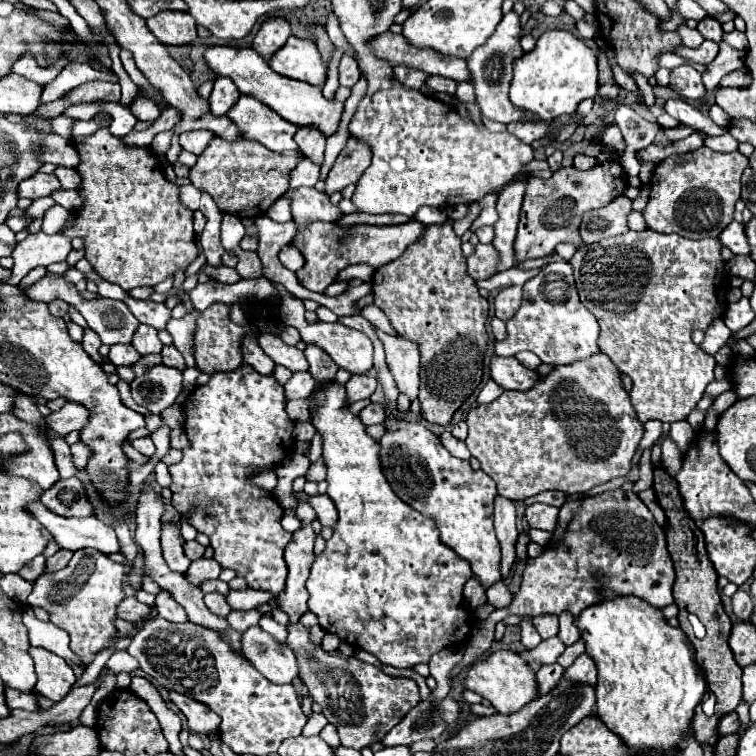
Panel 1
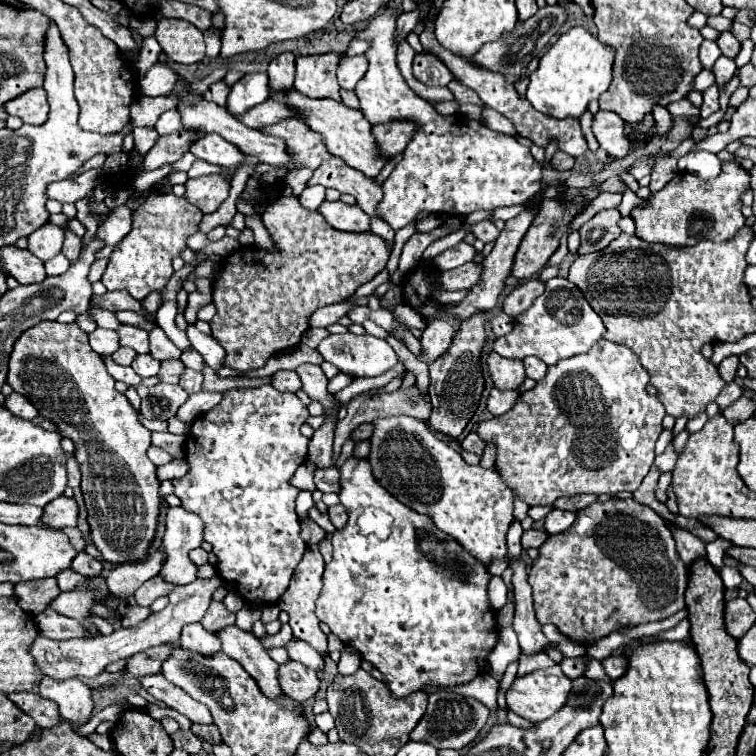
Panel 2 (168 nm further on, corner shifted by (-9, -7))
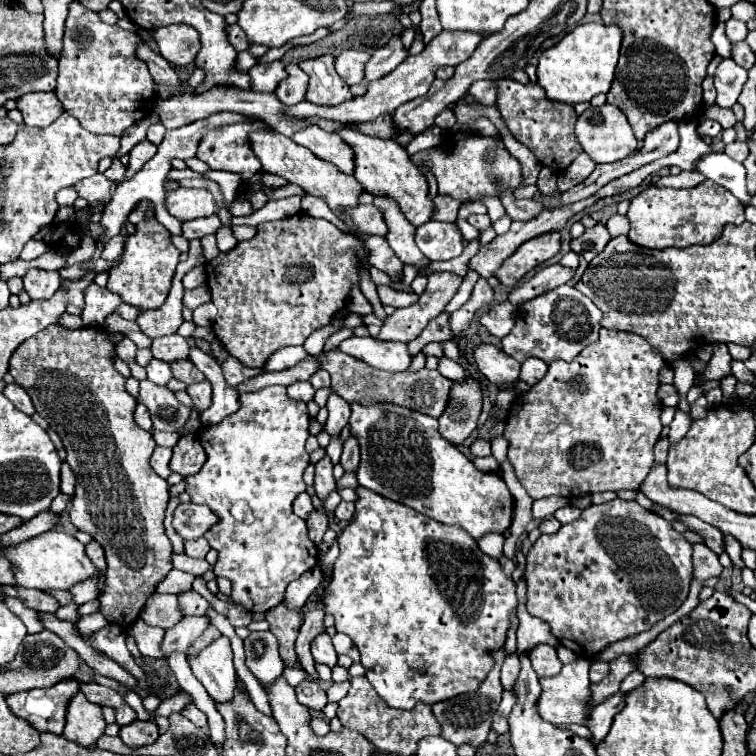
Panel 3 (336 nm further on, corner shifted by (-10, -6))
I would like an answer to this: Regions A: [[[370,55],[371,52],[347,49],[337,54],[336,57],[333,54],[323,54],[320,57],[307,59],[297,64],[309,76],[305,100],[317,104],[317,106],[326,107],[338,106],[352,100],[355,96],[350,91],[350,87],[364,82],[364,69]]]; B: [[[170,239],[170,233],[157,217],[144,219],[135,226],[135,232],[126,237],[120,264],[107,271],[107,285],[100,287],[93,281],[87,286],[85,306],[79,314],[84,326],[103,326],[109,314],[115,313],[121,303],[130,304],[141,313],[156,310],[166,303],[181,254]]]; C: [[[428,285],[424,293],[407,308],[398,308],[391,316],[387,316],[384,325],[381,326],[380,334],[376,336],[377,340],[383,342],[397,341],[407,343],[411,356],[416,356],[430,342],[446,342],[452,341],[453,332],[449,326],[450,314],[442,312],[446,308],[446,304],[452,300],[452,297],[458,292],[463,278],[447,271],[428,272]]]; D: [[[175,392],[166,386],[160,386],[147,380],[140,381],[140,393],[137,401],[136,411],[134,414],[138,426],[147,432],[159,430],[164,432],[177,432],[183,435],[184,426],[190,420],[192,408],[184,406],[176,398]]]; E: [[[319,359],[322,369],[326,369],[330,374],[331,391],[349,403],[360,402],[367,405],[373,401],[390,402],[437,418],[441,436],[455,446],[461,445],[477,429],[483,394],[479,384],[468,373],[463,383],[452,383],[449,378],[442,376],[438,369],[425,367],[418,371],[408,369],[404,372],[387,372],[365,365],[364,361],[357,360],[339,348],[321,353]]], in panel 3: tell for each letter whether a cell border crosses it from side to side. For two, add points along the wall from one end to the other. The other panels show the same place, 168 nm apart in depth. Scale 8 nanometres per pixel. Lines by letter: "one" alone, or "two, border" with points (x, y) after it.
A: two, border (335, 57), (335, 72), (349, 87)
B: two, border (105, 287), (115, 293), (121, 302)
C: two, border (441, 313), (438, 313), (422, 331), (407, 343)
D: two, border (139, 403), (146, 408), (154, 430)
E: two, border (453, 383), (448, 391), (447, 406), (439, 415), (439, 418)

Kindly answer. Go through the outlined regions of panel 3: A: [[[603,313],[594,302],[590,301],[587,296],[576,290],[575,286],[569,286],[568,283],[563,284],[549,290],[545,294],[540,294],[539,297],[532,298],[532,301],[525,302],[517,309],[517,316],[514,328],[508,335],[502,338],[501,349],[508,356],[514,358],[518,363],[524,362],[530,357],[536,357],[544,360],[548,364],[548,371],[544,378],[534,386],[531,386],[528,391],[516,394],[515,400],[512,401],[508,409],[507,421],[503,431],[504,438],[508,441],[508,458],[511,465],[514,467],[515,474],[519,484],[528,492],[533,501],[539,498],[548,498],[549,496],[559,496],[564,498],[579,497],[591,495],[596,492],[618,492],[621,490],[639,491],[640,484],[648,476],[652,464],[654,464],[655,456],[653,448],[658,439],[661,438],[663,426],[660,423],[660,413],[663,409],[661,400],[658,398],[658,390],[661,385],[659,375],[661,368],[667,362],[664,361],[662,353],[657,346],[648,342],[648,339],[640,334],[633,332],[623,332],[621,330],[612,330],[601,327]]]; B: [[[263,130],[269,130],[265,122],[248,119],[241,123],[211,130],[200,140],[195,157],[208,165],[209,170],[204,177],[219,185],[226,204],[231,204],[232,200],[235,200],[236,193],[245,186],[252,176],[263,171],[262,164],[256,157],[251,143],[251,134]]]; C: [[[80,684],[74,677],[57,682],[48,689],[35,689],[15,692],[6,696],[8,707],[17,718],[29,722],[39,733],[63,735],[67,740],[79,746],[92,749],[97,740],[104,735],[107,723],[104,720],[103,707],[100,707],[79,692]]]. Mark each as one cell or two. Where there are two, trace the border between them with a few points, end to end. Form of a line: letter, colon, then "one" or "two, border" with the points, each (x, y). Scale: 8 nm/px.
A: two, border (601, 327), (597, 339), (588, 343), (573, 358), (555, 359), (548, 364)
B: two, border (209, 170), (224, 169), (234, 171), (241, 179), (241, 187)
C: two, border (78, 691), (67, 703), (63, 734)

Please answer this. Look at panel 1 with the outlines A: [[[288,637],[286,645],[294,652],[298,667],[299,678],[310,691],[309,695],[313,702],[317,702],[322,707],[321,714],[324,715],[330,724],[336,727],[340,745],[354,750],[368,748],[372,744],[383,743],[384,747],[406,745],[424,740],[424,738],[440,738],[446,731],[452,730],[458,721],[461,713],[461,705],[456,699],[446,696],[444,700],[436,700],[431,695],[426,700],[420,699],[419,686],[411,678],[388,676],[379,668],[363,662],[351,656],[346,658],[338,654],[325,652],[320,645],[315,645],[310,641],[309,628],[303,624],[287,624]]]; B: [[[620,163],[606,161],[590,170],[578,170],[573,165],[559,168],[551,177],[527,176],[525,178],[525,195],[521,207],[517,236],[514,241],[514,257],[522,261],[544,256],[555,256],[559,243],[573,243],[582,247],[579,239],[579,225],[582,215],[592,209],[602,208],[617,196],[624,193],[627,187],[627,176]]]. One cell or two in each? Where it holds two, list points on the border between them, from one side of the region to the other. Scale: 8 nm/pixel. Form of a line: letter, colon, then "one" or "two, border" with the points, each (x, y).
A: two, border (420, 699), (383, 738), (383, 742)
B: one

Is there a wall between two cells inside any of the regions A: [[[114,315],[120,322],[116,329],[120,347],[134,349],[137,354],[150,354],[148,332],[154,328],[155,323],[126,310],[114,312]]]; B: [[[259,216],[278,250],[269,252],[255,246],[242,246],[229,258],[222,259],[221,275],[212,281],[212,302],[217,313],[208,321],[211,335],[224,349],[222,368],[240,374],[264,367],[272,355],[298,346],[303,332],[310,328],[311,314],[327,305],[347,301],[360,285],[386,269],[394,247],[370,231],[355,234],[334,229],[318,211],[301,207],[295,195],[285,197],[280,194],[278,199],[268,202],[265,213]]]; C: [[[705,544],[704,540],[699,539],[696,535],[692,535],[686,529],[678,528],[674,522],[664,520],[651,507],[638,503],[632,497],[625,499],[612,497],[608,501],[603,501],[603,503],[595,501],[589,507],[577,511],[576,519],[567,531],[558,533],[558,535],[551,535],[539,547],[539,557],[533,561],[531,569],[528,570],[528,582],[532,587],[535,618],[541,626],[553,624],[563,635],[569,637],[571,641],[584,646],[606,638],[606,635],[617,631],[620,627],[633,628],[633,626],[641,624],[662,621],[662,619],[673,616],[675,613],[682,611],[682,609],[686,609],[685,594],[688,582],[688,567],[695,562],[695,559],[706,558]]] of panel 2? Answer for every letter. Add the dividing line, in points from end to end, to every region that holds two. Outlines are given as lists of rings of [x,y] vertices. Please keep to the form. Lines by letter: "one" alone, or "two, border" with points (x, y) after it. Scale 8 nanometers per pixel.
A: two, border (120, 323), (131, 323), (148, 331)
B: one
C: two, border (666, 520), (665, 524), (674, 541), (676, 552), (687, 567)

